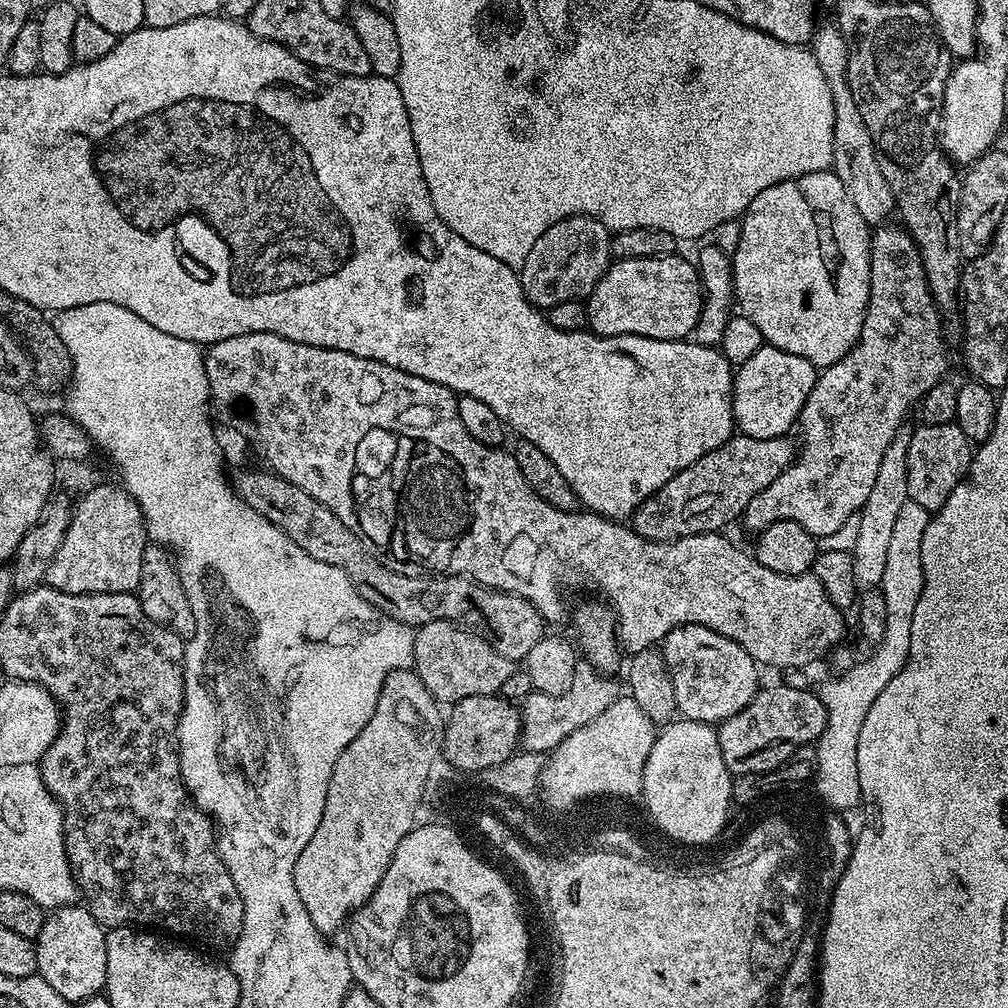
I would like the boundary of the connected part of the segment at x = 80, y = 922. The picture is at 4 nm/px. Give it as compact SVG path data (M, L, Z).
M65 906L55 909L54 916L56 920L52 918L45 919L42 930L34 938L36 946L36 971L40 977L46 982L50 982L50 986L54 990L58 990L58 994L62 994L62 998L66 998L69 1005L79 1005L80 1001L88 1000L92 996L99 996L104 992L104 983L106 982L106 929L103 924L99 924L98 921L93 918L91 912L84 906Z

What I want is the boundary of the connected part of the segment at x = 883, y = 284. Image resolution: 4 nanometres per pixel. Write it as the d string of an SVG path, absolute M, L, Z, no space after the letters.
M892 222L877 227L872 232L870 298L862 322L862 334L858 334L858 342L842 359L817 375L814 390L810 390L810 398L806 398L806 406L800 411L796 459L746 506L742 524L752 534L758 534L779 520L793 520L807 532L827 534L838 530L846 518L859 513L874 486L874 478L878 478L882 454L886 454L886 446L890 446L893 438L905 427L908 411L917 407L930 386L945 379L948 348L944 345L944 328L940 319L942 313L928 289L926 270L912 237L903 227L895 228Z

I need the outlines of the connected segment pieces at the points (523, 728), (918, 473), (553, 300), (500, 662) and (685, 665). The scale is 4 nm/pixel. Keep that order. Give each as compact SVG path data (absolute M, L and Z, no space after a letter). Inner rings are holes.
M587 662L577 663L574 670L574 682L570 690L555 696L533 690L519 705L520 738L519 747L526 752L551 753L557 746L574 732L582 730L586 722L598 718L606 706L610 706L621 695L622 688L615 684L611 675L600 672Z
M921 423L920 429L908 437L906 454L906 490L909 500L918 502L929 514L935 514L950 498L954 486L968 473L972 461L973 445L962 434L957 424Z
M567 216L554 222L526 254L526 262L518 270L520 285L532 307L547 310L558 302L584 300L604 276L612 254L612 236L602 222L592 216Z
M449 620L426 622L415 629L415 634L412 668L418 674L418 678L422 678L426 690L430 690L432 697L440 701L441 705L451 706L462 698L474 698L478 694L497 695L502 682L506 682L510 674L518 671L514 661L498 654L498 650L494 650L494 646L490 646L490 642L483 636L459 624L451 624Z
M683 624L662 641L664 661L674 682L676 711L685 720L715 725L745 708L762 687L761 669L738 642L697 624Z

